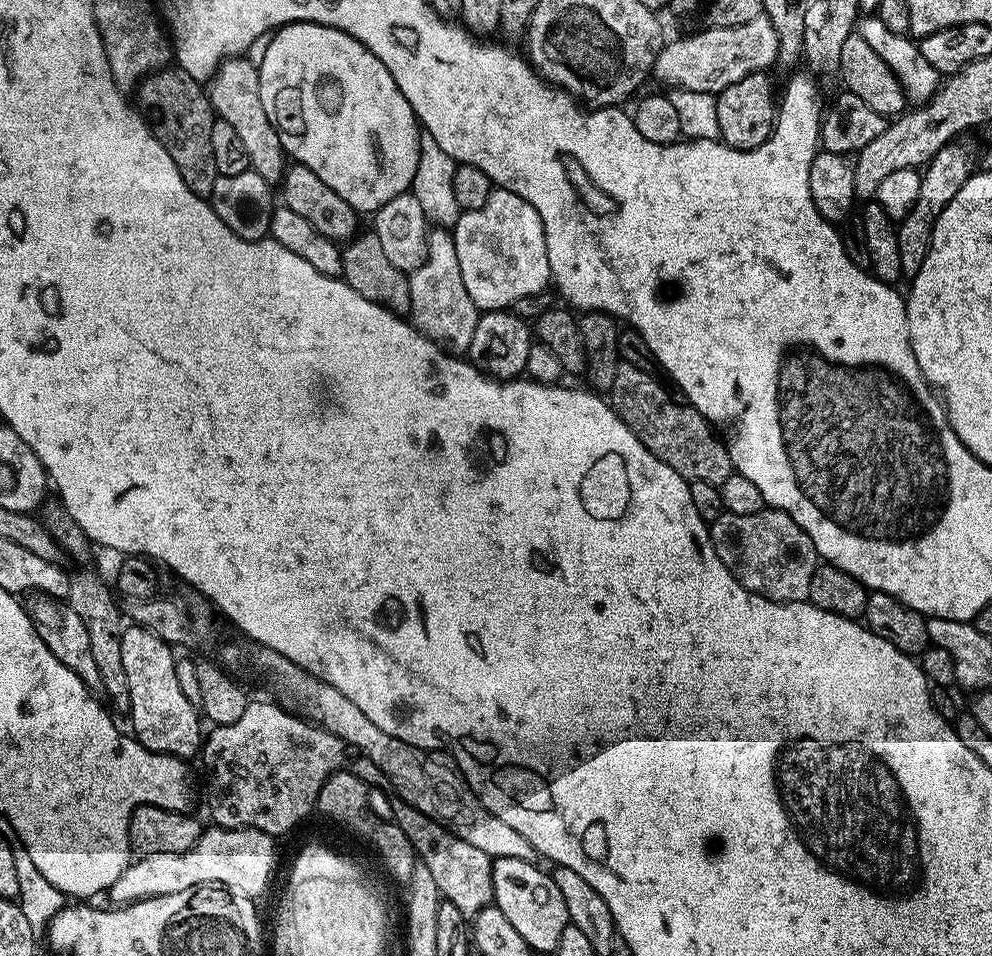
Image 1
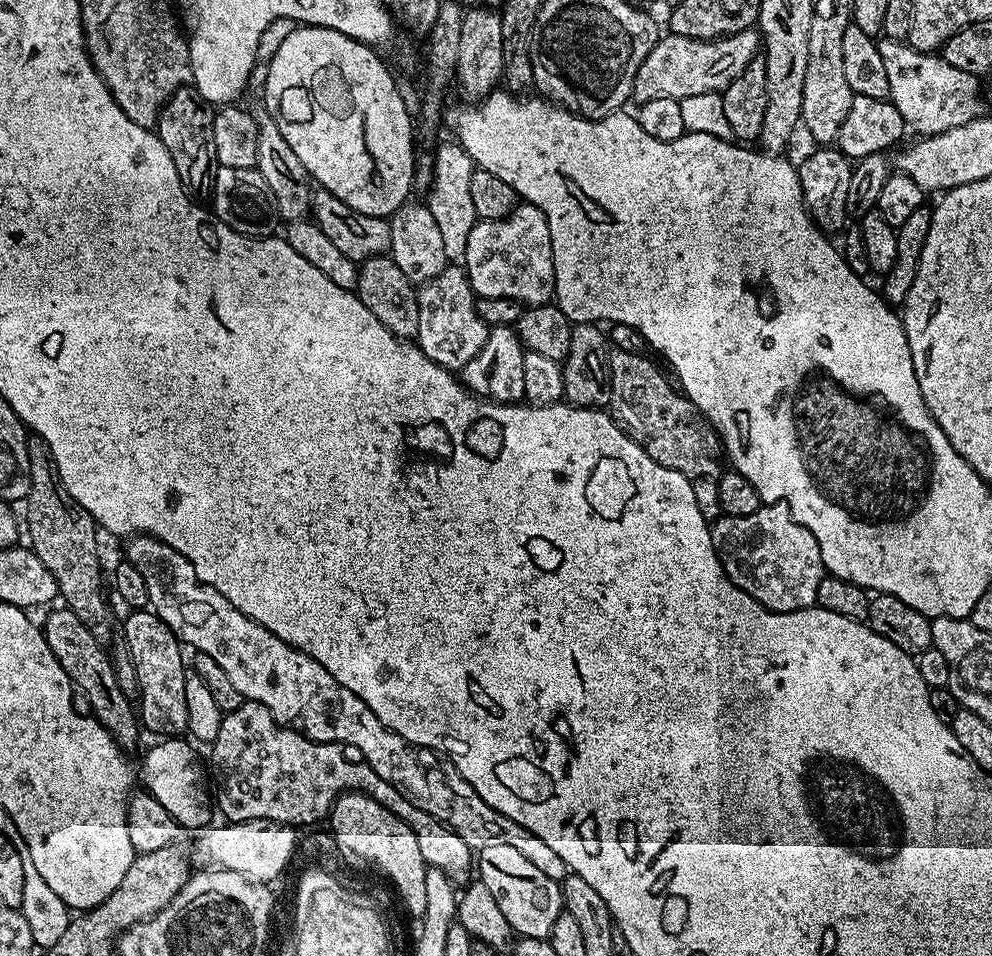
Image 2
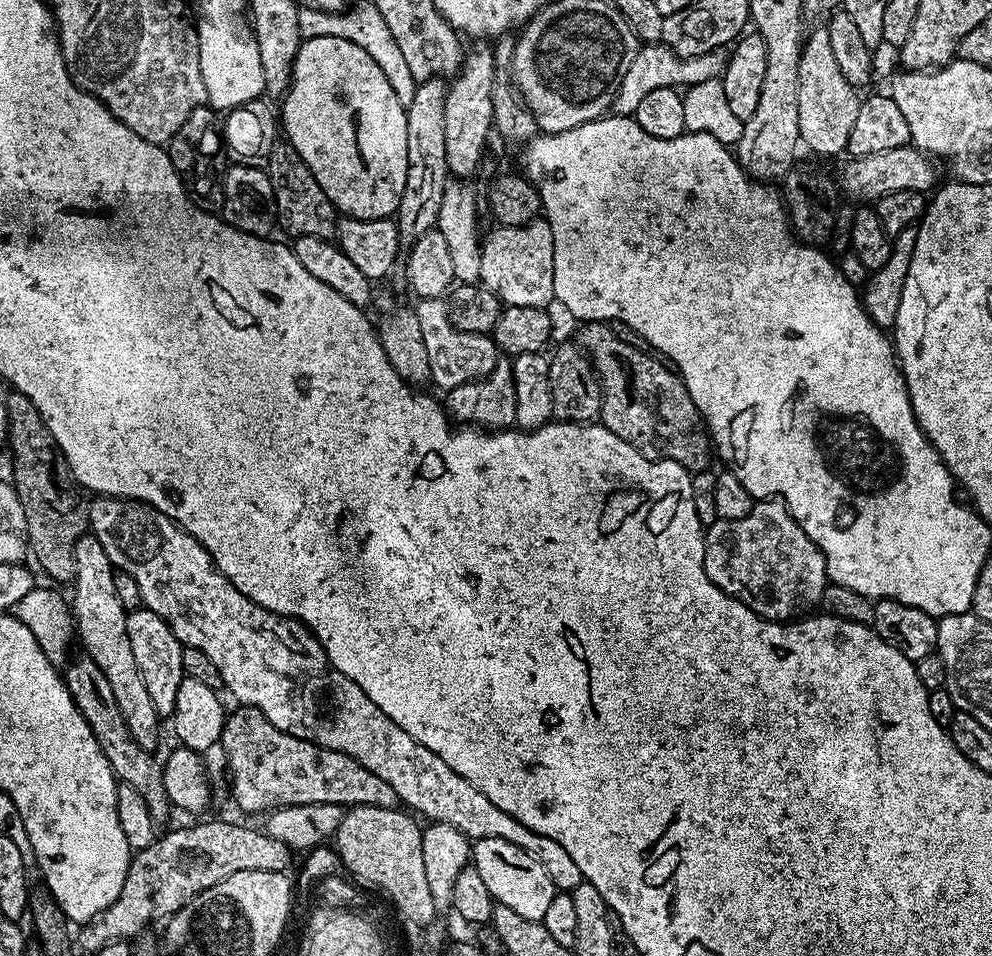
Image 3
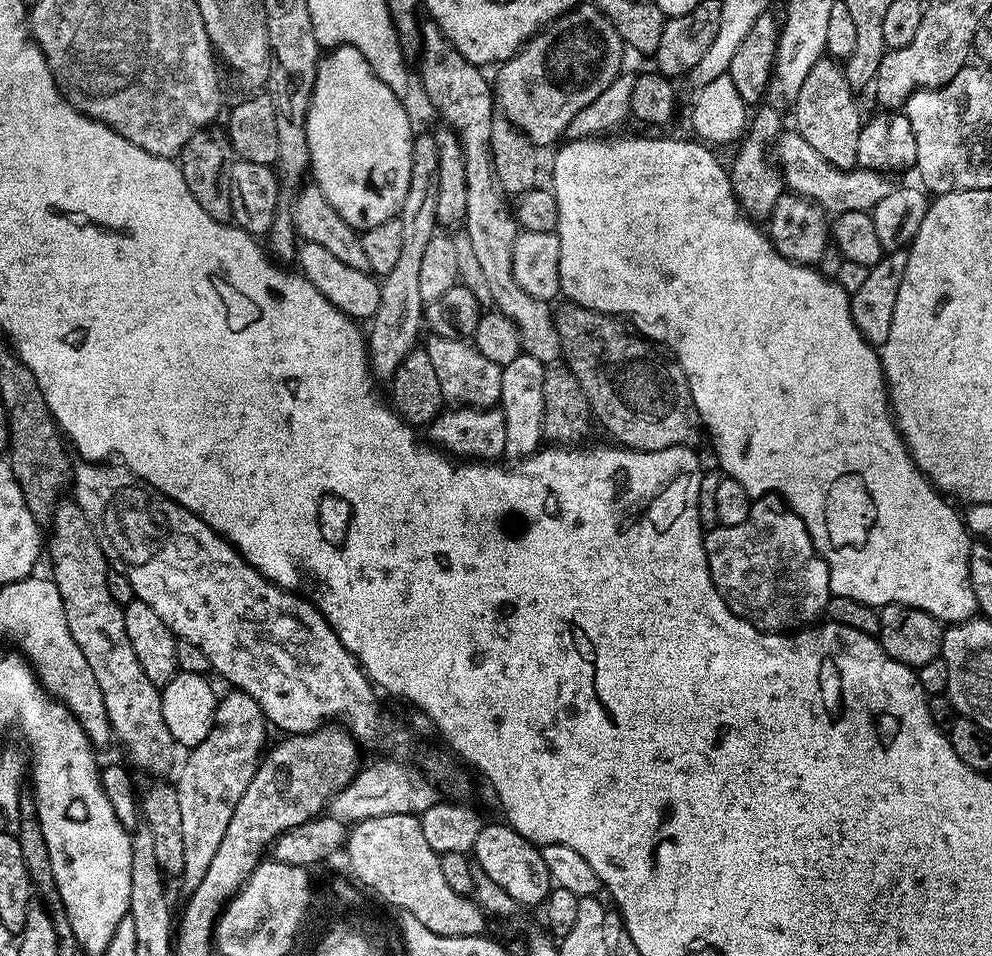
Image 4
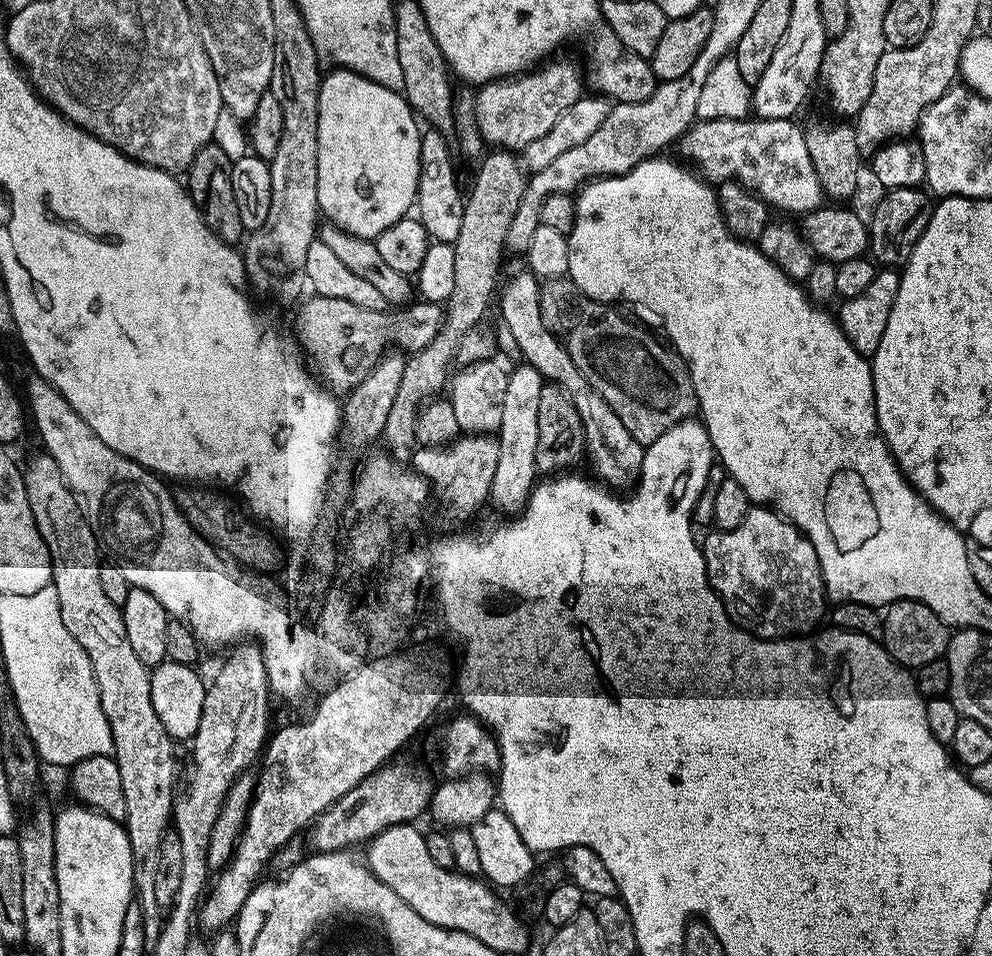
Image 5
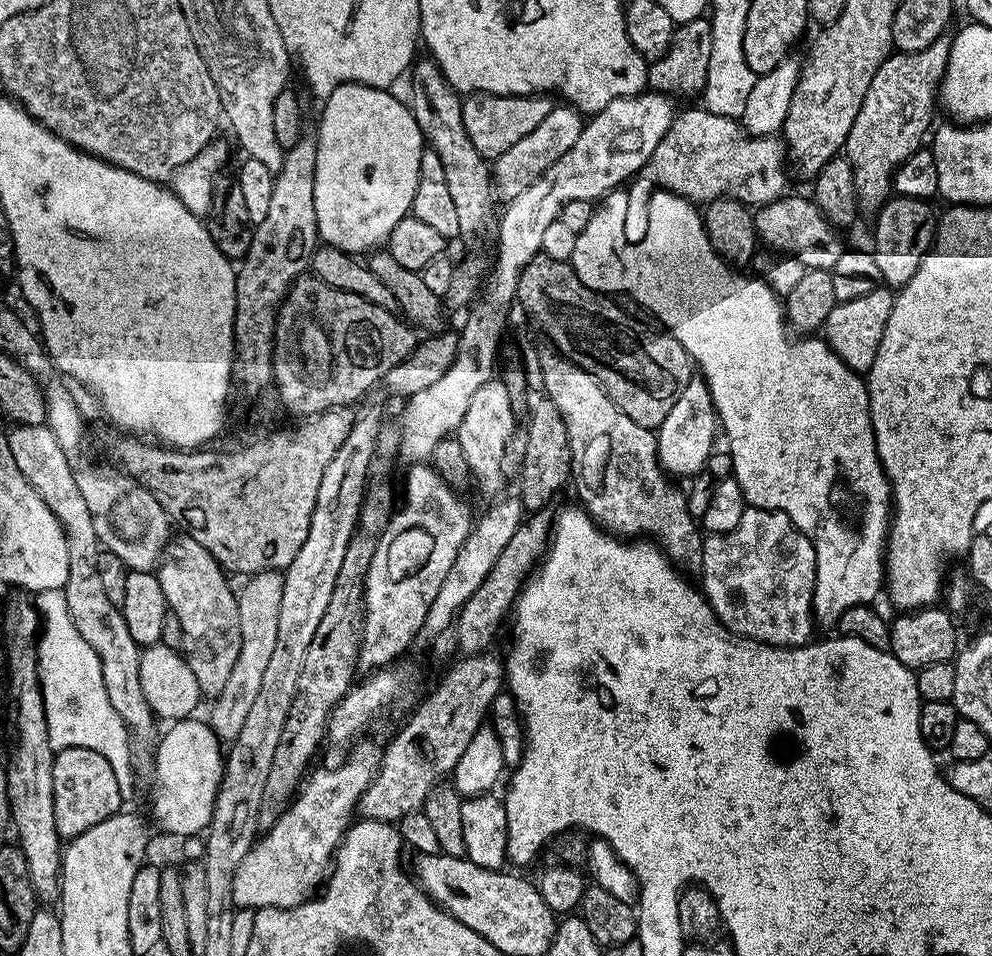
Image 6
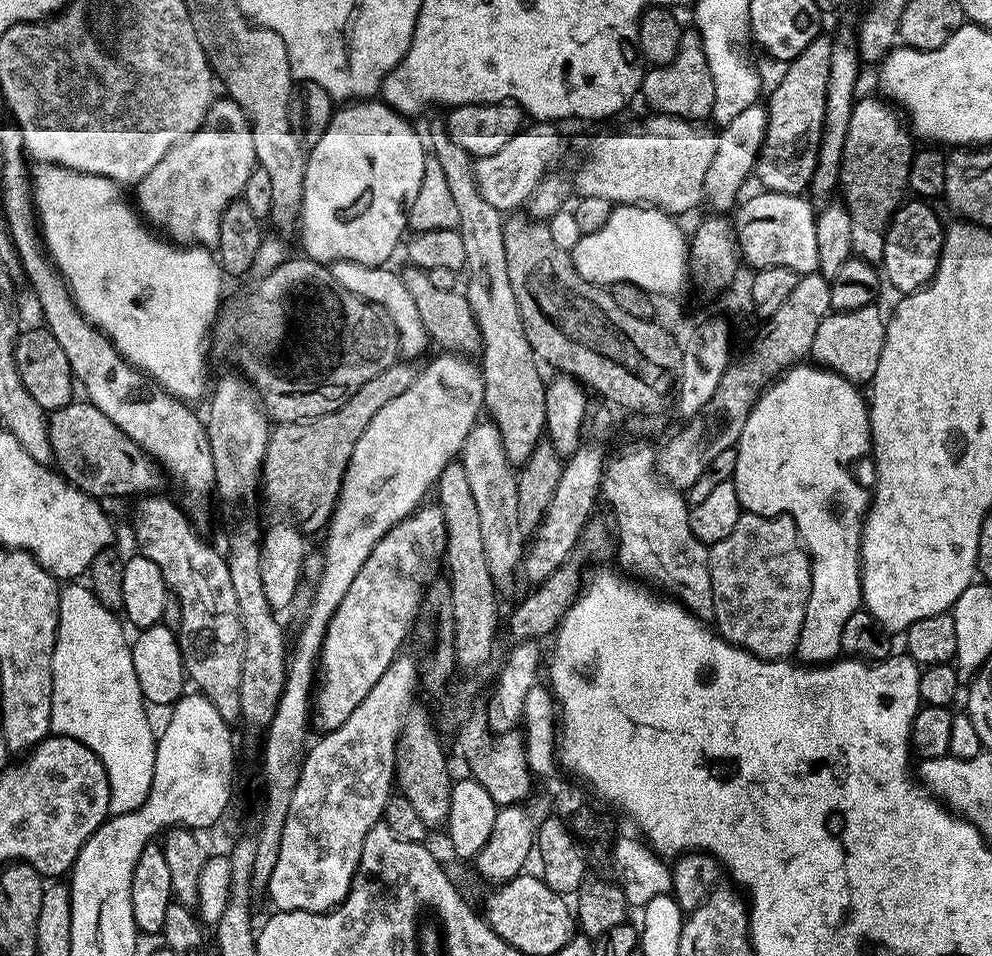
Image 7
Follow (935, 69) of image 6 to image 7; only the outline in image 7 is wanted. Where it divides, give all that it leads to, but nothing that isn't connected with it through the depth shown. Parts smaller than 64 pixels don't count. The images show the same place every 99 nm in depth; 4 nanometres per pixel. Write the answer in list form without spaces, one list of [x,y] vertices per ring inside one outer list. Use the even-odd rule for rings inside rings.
[[[872,96],[857,99],[850,114],[850,126],[846,126],[839,183],[842,192],[844,188],[842,202],[850,214],[853,257],[880,264],[892,215],[905,203],[909,191],[912,140],[914,136],[905,117],[891,103]]]

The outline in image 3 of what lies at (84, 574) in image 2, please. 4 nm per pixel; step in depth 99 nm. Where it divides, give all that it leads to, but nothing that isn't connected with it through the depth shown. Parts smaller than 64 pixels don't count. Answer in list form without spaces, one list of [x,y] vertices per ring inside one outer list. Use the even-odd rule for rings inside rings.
[[[15,390],[8,393],[6,446],[12,450],[10,483],[22,502],[22,514],[26,514],[31,559],[36,559],[35,567],[40,567],[50,579],[67,585],[76,577],[74,546],[90,528],[88,504],[79,496],[81,493],[72,479],[68,463],[54,442],[54,434],[50,434],[46,422],[42,422],[38,406]]]

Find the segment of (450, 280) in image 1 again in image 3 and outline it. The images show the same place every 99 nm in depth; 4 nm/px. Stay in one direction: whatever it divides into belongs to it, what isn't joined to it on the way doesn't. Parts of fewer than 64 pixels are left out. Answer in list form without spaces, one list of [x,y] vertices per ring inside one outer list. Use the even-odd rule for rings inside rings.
[[[443,299],[420,300],[415,310],[422,329],[422,339],[426,342],[426,354],[430,358],[433,385],[447,390],[480,380],[492,373],[498,359],[498,349],[491,335],[470,334],[455,328],[448,317],[448,305]]]

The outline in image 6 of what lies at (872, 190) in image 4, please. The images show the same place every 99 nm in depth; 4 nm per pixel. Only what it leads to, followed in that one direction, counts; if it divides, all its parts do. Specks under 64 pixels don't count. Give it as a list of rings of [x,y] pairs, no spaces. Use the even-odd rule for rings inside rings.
[[[697,106],[697,108],[686,109],[681,116],[679,113],[679,115],[673,119],[670,130],[666,130],[666,138],[662,138],[662,142],[658,142],[658,150],[654,150],[654,154],[648,160],[646,172],[647,175],[656,176],[657,182],[660,183],[657,185],[659,185],[663,191],[672,192],[676,196],[686,198],[697,206],[707,206],[710,201],[718,199],[719,196],[729,196],[731,200],[741,200],[741,202],[749,206],[763,206],[785,195],[787,188],[784,187],[788,184],[788,176],[784,173],[784,164],[786,168],[786,149],[776,136],[749,136],[733,117],[719,116],[718,114],[708,111],[708,109],[703,106]]]

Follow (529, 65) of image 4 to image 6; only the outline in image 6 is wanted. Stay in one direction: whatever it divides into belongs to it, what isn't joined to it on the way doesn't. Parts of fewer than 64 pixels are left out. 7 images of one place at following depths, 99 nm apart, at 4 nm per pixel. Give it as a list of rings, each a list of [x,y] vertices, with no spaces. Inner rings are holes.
[[[478,92],[469,95],[462,106],[462,123],[466,125],[466,134],[470,134],[470,142],[478,149],[484,159],[494,162],[510,146],[515,146],[526,134],[531,134],[537,126],[550,114],[554,100],[548,94],[529,94],[527,96],[495,96]]]

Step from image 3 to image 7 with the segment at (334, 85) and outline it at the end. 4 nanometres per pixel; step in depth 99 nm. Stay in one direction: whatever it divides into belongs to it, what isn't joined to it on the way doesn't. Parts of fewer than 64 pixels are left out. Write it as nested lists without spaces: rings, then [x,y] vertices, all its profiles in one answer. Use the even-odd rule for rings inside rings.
[[[352,102],[333,115],[328,129],[318,138],[318,142],[307,153],[306,178],[304,179],[304,193],[302,194],[302,206],[298,217],[298,233],[300,240],[304,243],[303,255],[310,260],[318,260],[321,264],[331,265],[333,260],[345,260],[346,262],[362,262],[366,266],[375,268],[389,263],[388,259],[396,252],[396,247],[405,239],[404,232],[408,228],[408,208],[414,202],[418,194],[418,186],[422,186],[422,170],[424,169],[424,157],[426,155],[426,144],[420,136],[411,128],[409,121],[395,112],[383,102]]]

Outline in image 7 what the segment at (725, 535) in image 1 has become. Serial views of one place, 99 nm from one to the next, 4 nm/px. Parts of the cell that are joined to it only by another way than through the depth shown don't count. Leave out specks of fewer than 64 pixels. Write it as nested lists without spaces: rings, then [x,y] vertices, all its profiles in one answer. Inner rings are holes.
[[[741,511],[738,522],[722,542],[711,545],[708,549],[708,565],[710,566],[710,582],[712,583],[712,603],[711,619],[716,619],[714,628],[719,635],[723,636],[729,644],[735,644],[737,648],[745,648],[748,652],[753,652],[755,656],[761,656],[764,660],[783,660],[791,657],[796,651],[796,643],[802,630],[802,622],[806,618],[806,602],[810,602],[810,586],[812,585],[812,562],[808,555],[808,549],[804,547],[800,533],[796,530],[796,523],[790,517],[782,516],[759,516],[753,512]]]

